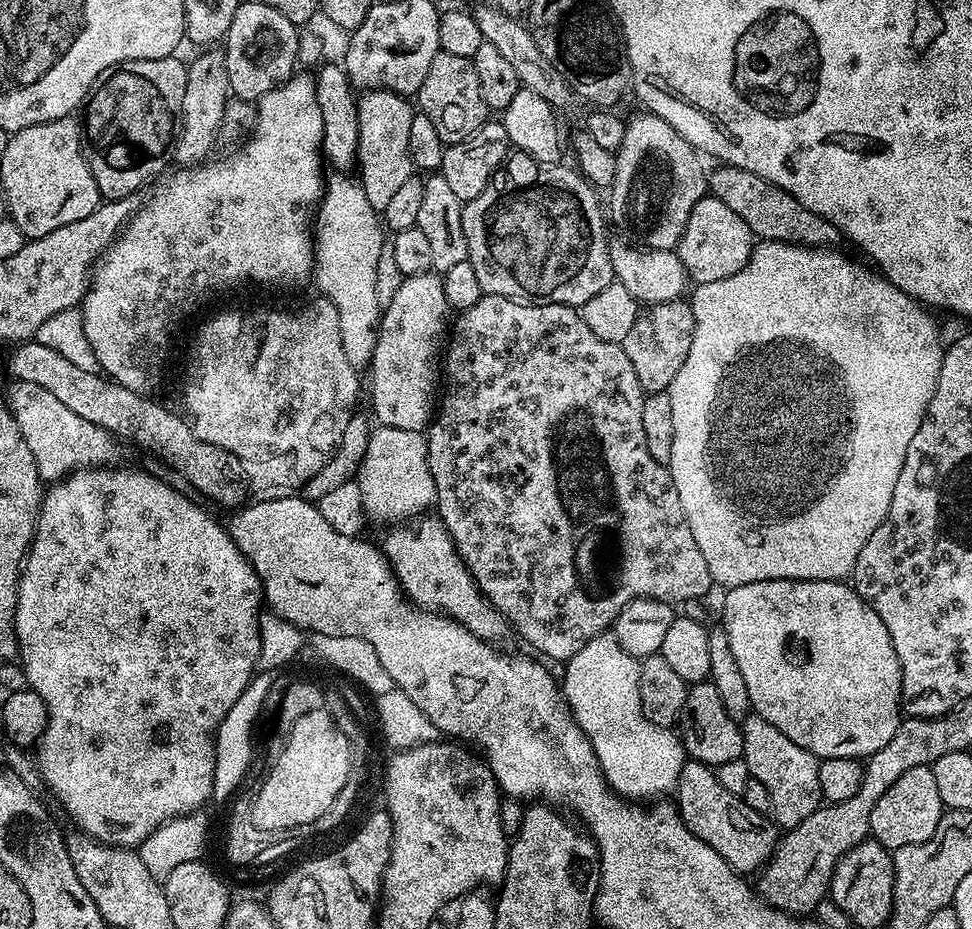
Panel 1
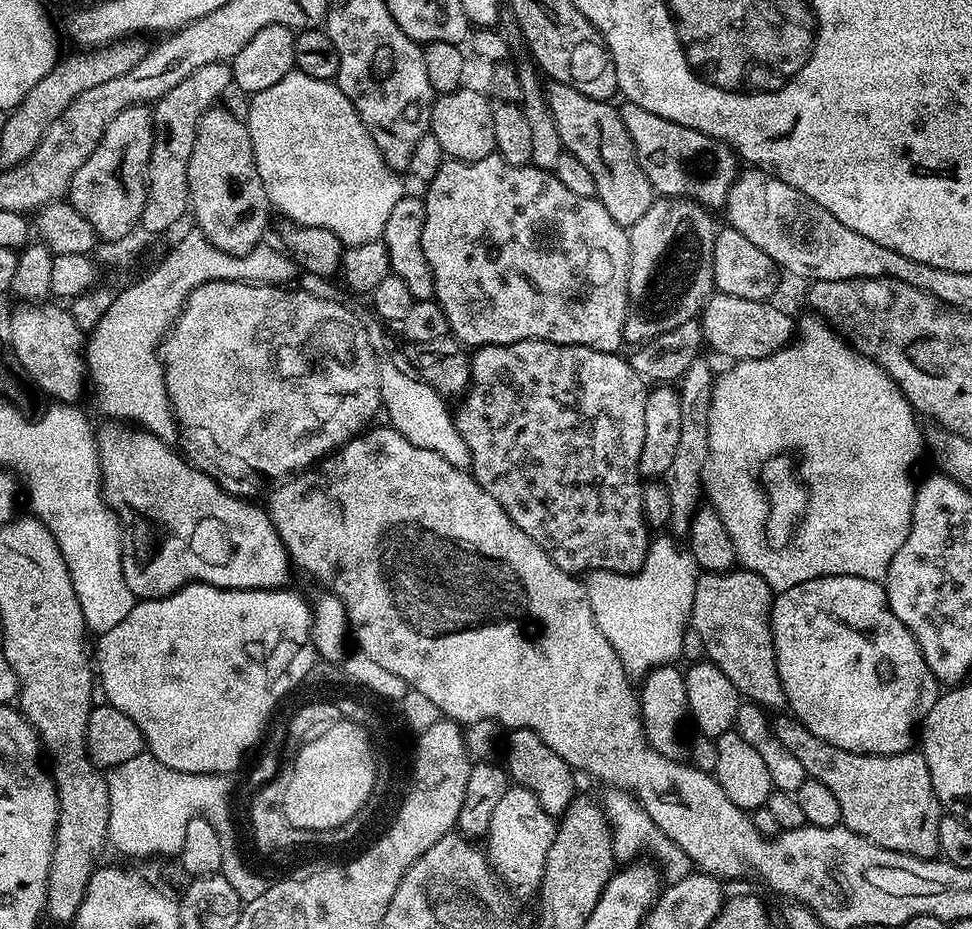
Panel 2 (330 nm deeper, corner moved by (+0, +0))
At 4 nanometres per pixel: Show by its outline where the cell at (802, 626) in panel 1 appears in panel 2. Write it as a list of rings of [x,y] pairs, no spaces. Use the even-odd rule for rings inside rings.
[[[819,576],[810,582],[790,586],[790,590],[779,593],[772,601],[772,641],[778,678],[782,682],[787,707],[789,709],[792,707],[791,715],[799,720],[802,726],[806,726],[806,730],[810,730],[814,738],[822,738],[822,742],[830,742],[830,746],[838,746],[838,750],[860,752],[863,756],[893,756],[899,752],[909,751],[913,747],[914,733],[918,725],[934,706],[934,702],[940,697],[942,691],[934,674],[930,674],[930,666],[926,666],[922,658],[918,642],[890,610],[888,595],[884,592],[883,583],[878,580],[853,576]]]

